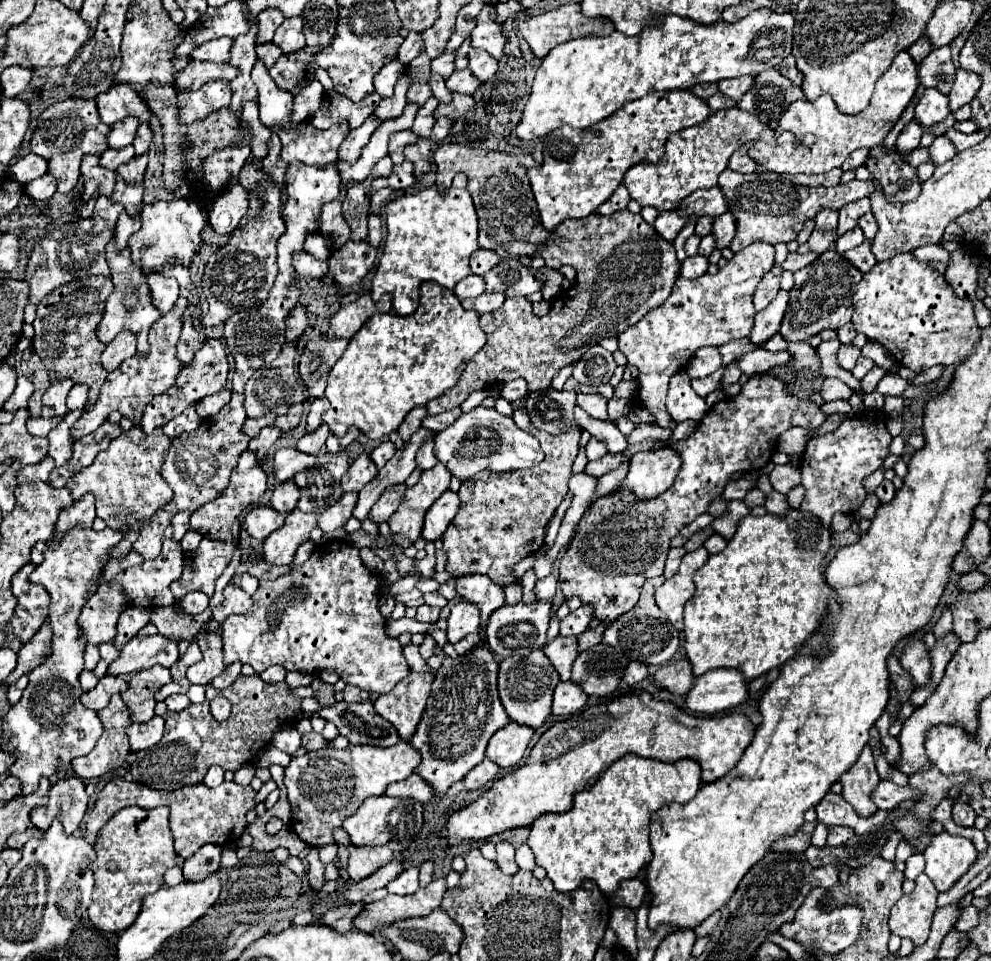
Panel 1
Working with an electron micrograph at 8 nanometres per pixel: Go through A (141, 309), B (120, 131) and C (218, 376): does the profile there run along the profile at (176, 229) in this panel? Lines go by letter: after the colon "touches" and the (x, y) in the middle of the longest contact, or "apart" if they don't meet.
A: touches (134, 262)
B: apart
C: apart

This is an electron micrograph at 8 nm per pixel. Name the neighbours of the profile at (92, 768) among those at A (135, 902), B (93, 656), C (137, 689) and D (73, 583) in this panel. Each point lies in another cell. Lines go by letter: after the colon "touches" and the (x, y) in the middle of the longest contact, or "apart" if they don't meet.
A: apart
B: apart
C: touches (126, 707)
D: touches (97, 739)

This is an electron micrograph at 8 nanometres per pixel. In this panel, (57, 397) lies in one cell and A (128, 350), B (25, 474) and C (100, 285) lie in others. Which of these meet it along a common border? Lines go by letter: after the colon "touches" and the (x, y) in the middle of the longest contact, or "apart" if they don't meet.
A: apart
B: apart
C: touches (63, 379)

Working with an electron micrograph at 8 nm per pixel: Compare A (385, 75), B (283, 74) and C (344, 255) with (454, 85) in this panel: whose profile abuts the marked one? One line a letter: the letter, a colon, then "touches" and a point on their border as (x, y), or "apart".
A: apart
B: apart
C: apart

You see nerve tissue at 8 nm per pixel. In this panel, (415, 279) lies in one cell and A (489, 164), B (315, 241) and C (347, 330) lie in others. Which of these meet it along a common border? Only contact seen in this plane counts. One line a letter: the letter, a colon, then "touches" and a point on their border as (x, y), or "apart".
A: touches (477, 218)
B: apart
C: touches (371, 297)

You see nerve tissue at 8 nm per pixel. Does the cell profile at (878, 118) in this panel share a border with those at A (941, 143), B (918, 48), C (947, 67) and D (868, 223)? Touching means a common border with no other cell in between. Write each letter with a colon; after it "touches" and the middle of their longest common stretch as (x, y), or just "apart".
A: apart
B: touches (912, 58)
C: touches (918, 74)
D: apart

